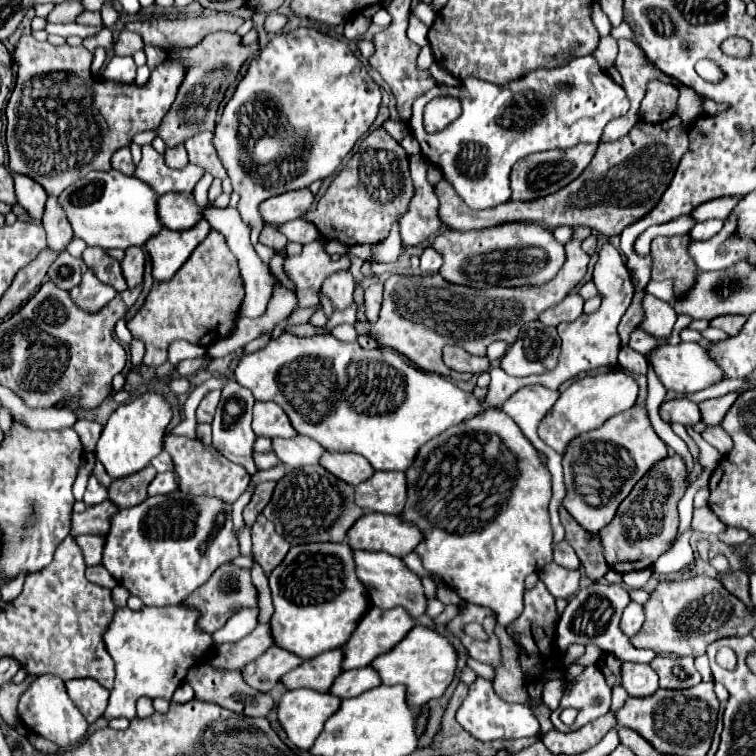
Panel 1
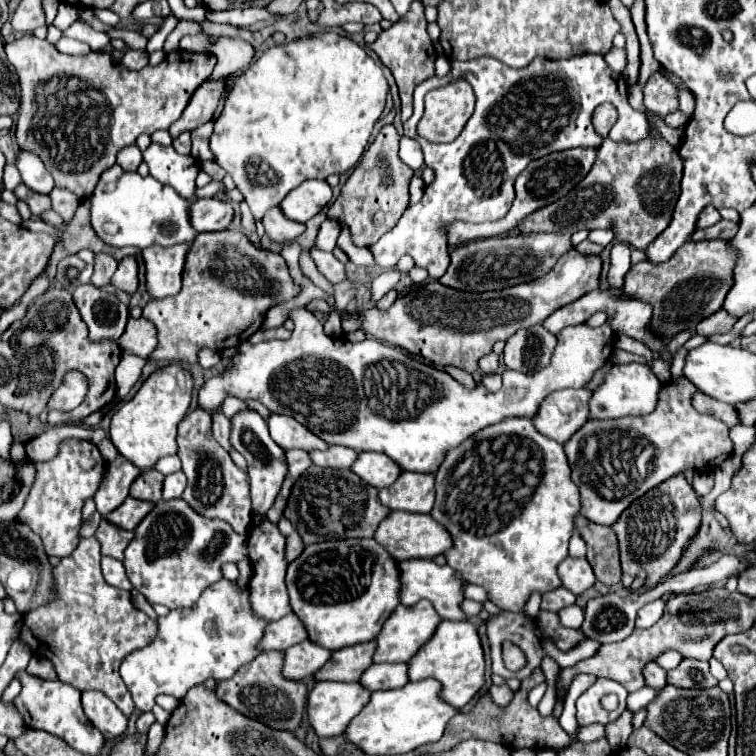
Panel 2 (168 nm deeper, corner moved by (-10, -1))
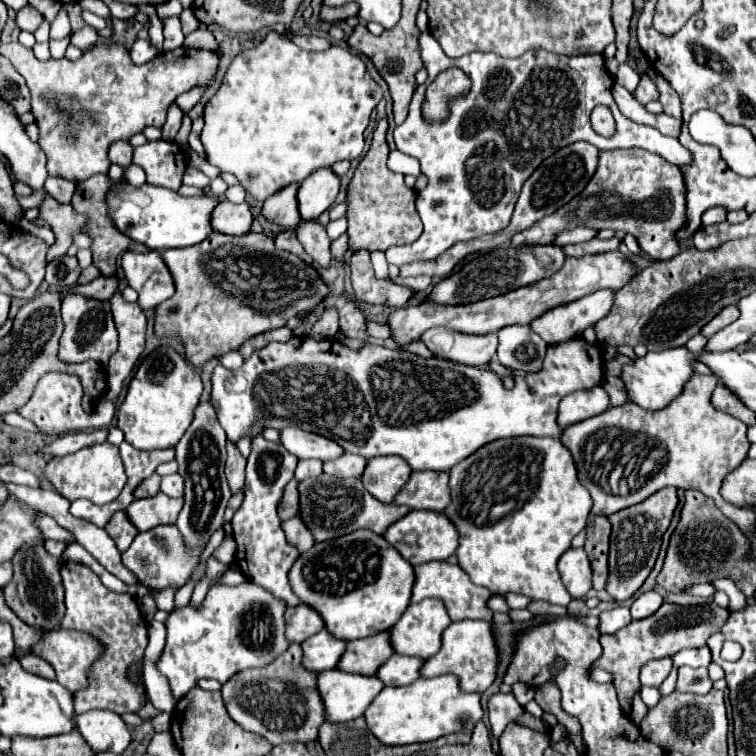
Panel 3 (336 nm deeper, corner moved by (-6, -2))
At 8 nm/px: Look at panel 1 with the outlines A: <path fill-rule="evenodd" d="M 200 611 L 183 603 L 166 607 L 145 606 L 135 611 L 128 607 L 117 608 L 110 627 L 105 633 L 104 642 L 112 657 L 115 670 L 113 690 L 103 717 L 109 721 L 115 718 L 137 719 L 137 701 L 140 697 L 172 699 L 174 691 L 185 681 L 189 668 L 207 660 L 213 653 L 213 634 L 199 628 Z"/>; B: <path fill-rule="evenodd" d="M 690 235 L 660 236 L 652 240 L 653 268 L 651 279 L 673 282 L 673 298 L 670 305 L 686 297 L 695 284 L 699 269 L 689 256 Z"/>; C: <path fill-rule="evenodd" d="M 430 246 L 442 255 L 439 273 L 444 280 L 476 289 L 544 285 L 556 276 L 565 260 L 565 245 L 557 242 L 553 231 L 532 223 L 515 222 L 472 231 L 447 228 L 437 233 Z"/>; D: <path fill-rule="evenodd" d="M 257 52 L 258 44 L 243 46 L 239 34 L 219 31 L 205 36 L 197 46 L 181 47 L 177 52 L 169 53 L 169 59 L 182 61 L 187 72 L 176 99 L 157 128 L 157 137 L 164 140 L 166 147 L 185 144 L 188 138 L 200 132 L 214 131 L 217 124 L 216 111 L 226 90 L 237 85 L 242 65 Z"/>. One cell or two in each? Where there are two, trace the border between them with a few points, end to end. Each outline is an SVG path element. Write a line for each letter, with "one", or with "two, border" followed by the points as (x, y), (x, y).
A: one
B: one
C: one
D: one

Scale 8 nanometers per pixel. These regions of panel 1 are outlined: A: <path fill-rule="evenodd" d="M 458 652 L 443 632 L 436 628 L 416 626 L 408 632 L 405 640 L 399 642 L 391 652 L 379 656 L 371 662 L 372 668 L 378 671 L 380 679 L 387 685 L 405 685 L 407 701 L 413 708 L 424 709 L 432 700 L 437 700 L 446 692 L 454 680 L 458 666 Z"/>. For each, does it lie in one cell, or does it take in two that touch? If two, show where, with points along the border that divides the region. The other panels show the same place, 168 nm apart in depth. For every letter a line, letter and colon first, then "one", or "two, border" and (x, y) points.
A: one

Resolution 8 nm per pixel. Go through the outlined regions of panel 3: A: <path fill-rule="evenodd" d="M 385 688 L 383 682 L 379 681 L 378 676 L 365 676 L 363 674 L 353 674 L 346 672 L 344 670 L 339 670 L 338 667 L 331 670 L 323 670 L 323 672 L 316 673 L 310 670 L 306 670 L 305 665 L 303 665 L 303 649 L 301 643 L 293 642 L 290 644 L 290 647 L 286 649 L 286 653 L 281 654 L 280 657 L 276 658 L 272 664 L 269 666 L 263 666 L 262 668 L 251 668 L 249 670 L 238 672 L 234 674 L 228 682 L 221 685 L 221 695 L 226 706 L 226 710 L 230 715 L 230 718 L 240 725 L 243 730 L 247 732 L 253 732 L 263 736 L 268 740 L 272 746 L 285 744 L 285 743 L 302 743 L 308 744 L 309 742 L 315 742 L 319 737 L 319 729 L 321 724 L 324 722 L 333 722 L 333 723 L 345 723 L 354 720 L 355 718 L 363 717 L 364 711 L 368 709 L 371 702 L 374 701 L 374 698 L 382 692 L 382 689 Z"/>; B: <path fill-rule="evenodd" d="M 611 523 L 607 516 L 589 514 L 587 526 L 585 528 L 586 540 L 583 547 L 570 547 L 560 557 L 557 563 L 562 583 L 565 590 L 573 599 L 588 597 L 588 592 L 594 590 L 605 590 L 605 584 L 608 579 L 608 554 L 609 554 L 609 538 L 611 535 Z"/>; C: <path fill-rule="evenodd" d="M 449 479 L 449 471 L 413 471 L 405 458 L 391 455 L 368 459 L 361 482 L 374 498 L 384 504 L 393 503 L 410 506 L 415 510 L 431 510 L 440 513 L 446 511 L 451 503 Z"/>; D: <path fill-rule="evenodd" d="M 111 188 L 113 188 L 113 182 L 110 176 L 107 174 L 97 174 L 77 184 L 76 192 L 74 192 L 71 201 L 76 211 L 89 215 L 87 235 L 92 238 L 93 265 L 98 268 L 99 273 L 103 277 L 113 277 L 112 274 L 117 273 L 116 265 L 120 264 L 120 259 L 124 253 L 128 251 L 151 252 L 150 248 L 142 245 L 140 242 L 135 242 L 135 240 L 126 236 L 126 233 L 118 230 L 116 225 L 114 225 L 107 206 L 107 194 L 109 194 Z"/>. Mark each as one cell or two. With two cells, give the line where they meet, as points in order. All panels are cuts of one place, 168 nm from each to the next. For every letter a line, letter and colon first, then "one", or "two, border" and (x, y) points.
A: two, border (318, 673), (316, 678), (317, 688), (327, 720)
B: two, border (583, 546), (592, 571), (593, 587)
C: two, border (413, 471), (402, 487), (393, 502)
D: one

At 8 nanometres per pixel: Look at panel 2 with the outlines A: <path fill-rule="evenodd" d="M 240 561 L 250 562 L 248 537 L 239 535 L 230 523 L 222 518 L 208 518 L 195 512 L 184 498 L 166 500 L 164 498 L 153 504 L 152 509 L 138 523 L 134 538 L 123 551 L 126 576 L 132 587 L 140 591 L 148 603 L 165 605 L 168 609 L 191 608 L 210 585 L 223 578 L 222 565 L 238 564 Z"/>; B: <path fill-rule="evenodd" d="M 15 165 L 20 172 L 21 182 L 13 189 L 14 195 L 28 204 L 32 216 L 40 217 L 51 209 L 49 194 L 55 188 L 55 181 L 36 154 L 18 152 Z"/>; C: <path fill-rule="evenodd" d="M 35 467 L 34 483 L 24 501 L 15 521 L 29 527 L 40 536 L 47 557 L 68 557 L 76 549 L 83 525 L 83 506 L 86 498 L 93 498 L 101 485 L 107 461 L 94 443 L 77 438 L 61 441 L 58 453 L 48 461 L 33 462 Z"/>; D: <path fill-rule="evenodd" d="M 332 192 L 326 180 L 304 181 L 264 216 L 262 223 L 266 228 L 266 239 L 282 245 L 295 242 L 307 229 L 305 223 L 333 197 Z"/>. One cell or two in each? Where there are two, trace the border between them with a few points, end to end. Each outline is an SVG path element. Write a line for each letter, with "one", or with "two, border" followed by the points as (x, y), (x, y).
A: one
B: two, border (21, 182), (32, 190), (48, 195)
C: one
D: two, border (278, 206), (279, 210), (286, 217), (304, 224)

